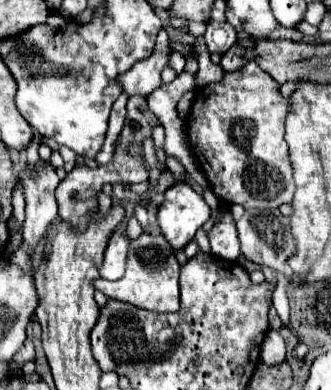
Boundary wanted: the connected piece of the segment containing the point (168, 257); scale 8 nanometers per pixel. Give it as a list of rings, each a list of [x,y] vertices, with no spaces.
[[[143,232],[139,238],[131,240],[125,276],[119,278],[117,282],[97,278],[93,286],[109,298],[117,298],[121,302],[129,302],[151,312],[177,312],[179,310],[179,262],[175,260],[173,248],[169,246],[163,234],[153,236],[153,234]]]

